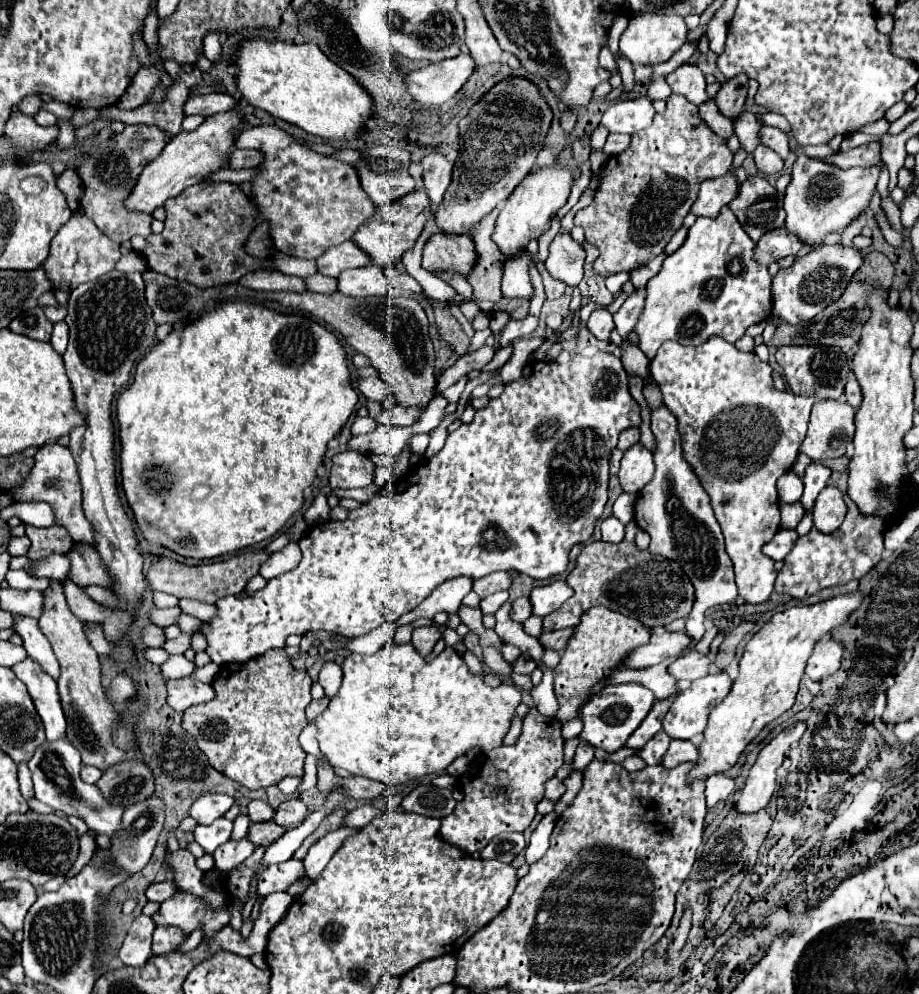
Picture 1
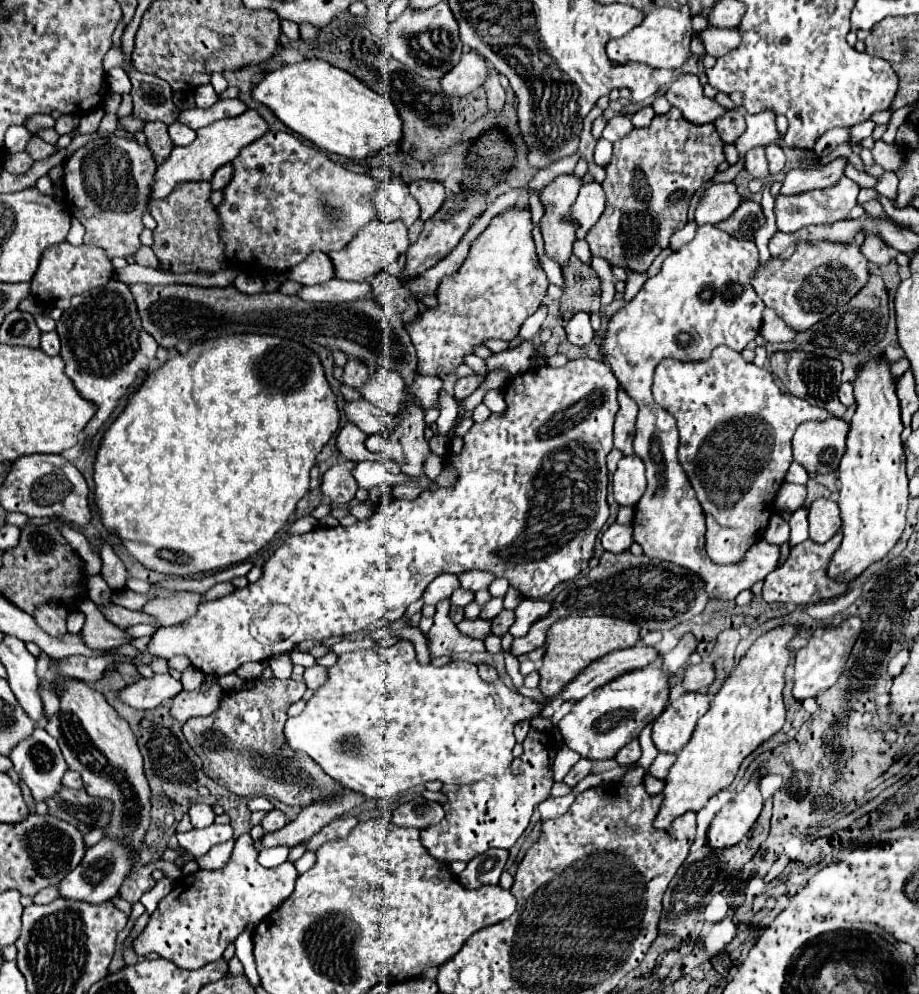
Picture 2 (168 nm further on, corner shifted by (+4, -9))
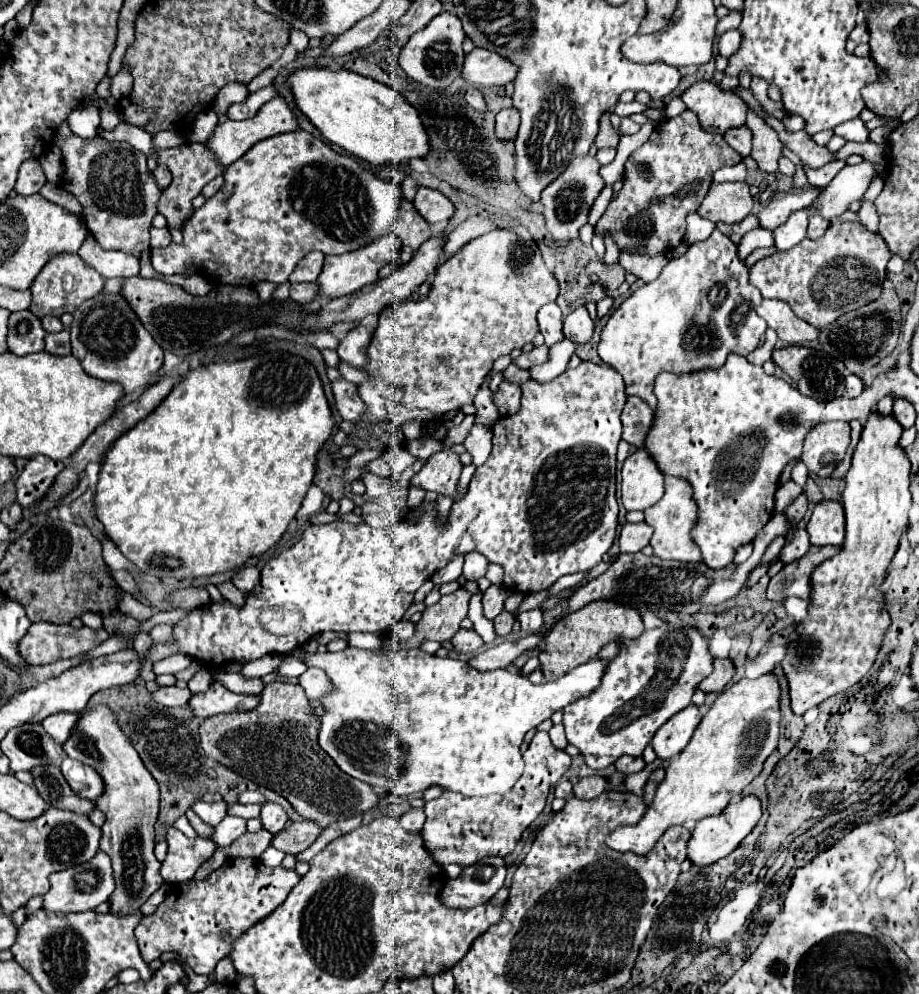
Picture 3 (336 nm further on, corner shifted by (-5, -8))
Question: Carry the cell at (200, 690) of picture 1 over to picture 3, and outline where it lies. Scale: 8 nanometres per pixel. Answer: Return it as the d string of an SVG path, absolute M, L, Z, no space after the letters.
M211 683L209 691L197 693L191 697L189 707L199 719L207 719L211 715L231 713L231 711L249 711L255 709L261 701L261 695L243 695L225 689L219 683Z

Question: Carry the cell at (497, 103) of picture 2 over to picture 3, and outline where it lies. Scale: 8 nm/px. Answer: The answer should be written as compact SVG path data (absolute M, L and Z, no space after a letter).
M503 109L495 117L495 135L499 141L513 141L519 127L519 115L515 109Z

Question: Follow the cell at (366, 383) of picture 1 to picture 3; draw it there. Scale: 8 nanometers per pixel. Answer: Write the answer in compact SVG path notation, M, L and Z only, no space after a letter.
M359 325L359 327L351 329L351 331L339 341L339 345L337 345L337 355L339 355L345 363L361 369L361 367L367 363L365 349L367 349L369 341L371 341L371 331L369 331L365 325Z

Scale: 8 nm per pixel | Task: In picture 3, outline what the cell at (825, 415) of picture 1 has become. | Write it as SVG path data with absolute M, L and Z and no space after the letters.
M829 421L813 427L807 433L801 461L807 465L809 473L819 477L829 477L837 463L841 463L849 445L849 423Z

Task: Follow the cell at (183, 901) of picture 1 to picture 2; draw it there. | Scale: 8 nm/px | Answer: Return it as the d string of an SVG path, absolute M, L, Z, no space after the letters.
M242 834L224 868L198 870L176 880L172 892L152 912L140 938L134 940L136 952L140 956L156 952L184 970L198 970L222 958L228 942L234 942L250 922L262 922L294 892L298 878L294 864L284 862L276 868L264 868L258 864L258 852L250 834Z

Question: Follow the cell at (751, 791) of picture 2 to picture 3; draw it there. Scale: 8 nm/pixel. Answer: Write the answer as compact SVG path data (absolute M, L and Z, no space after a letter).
M749 795L749 797L743 797L739 803L727 805L727 809L721 815L701 819L691 833L691 839L687 845L687 859L695 867L707 867L717 859L727 857L753 831L759 817L761 817L761 803L755 795Z

